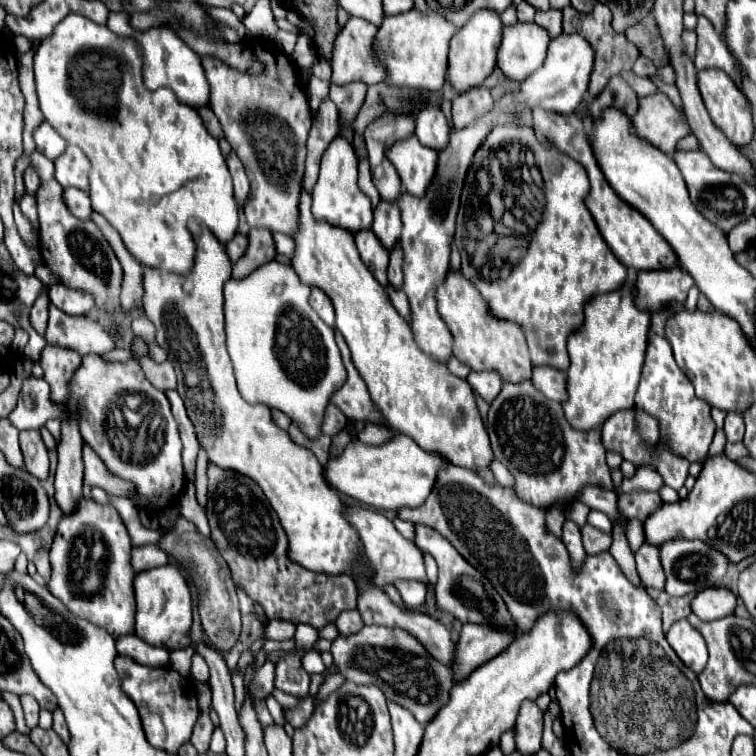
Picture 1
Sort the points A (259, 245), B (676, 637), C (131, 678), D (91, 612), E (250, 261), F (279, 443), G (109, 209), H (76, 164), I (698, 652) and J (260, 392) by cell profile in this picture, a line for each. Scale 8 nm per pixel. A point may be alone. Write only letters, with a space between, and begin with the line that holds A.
A E
B I
C
D
F
G
H
J

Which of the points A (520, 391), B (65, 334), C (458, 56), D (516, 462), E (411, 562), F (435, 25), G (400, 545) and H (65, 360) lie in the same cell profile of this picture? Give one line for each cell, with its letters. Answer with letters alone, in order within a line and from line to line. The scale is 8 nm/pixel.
A D
B
C
E G
F
H

